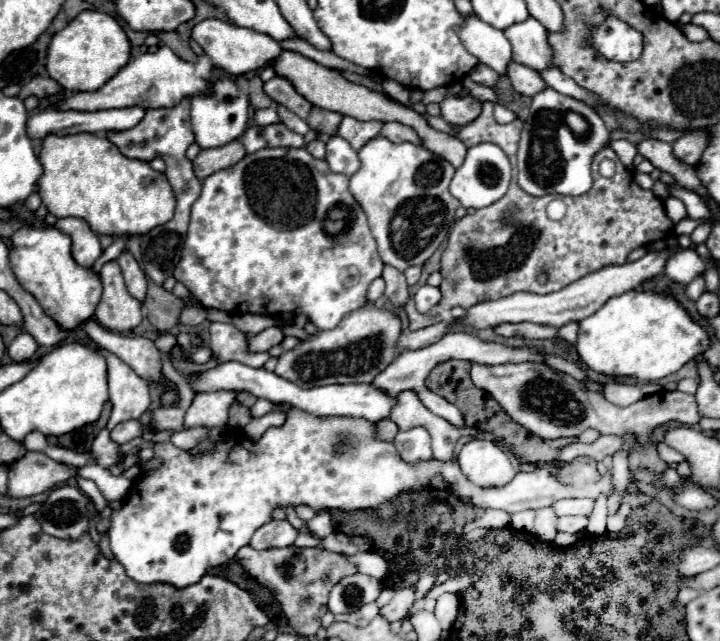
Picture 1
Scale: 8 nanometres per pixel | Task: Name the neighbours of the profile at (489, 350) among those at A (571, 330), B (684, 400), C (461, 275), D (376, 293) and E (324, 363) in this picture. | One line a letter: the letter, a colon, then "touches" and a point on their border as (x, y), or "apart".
A: apart
B: touches (507, 363)
C: apart
D: apart
E: touches (385, 368)

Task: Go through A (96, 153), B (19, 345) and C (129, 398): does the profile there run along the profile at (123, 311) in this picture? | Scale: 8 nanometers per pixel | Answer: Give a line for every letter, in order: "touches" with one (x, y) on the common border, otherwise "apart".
A: apart
B: apart
C: apart

